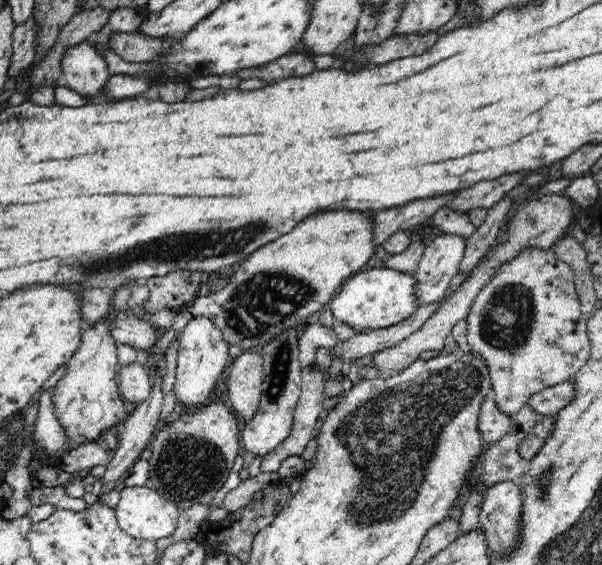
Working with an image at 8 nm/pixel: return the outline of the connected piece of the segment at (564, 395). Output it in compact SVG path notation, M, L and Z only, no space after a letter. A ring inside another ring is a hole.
M573 381L564 382L535 393L528 398L527 405L543 416L555 415L571 402L574 394Z

